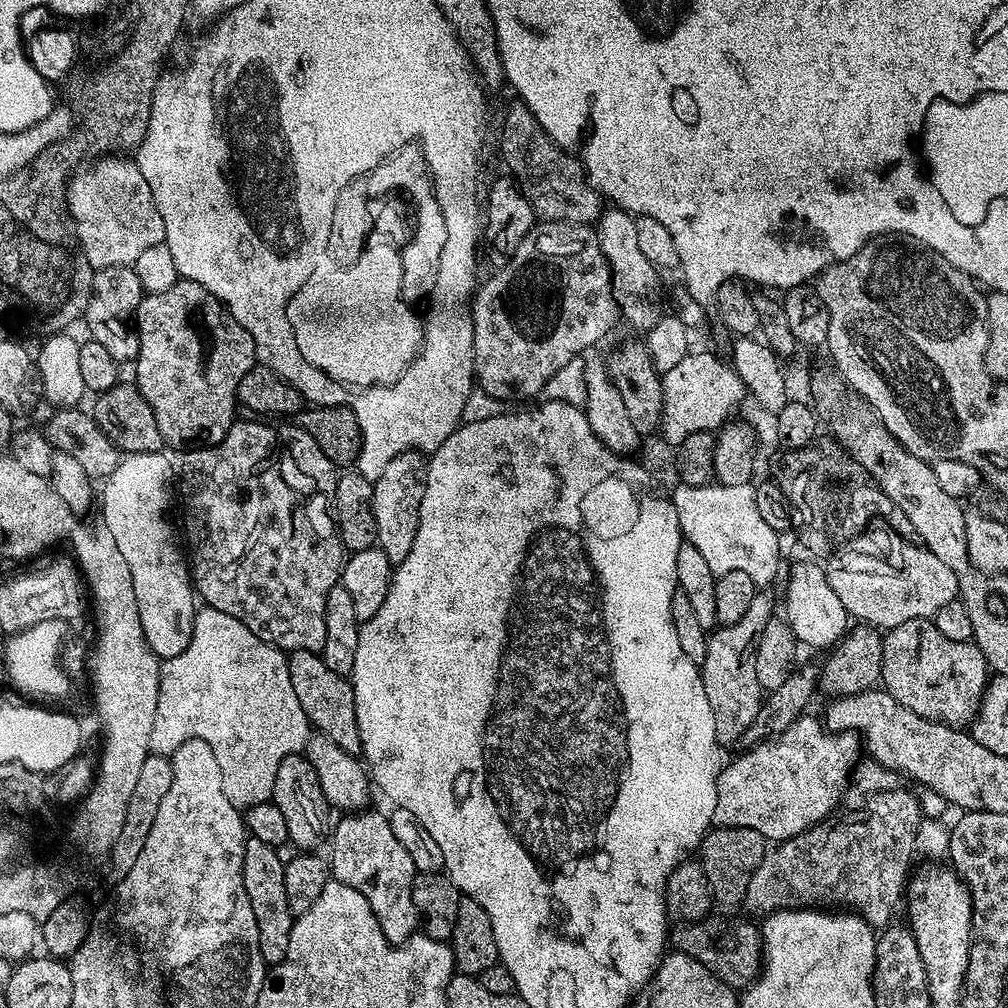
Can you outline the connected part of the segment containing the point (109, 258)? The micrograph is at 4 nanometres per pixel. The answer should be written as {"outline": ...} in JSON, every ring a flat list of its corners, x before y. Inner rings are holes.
{"outline":[[107,154,89,159,73,180,70,199,93,270,135,265,138,254,164,243,162,214,158,214,148,180,142,178,135,159,127,155]]}

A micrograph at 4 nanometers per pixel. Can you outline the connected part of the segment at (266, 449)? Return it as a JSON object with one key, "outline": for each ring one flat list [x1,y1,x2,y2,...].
{"outline":[[240,418,233,422,226,434,226,438,222,438,220,444,193,447,191,450,185,451,179,461,178,496,179,499,180,496,184,499,184,528,188,531,186,548,190,553,190,571,194,591,207,607,222,610,222,614,230,614,230,618,238,618,250,631,258,634,258,638,262,638,262,642,274,644,285,653,297,652,298,650,323,653,326,646,326,622,302,622,302,604,304,604,304,600,322,602,322,598,328,597,326,588,332,588,334,585,341,583,342,577,338,574,338,564,344,564,346,549,338,548,338,542,334,542,334,544,326,542,324,544,320,538,316,538,310,524,308,524,308,516,312,516,310,510,316,508,314,504,318,500,330,500,336,489,338,468,337,465,328,461,326,454,322,454,318,442,314,442,312,435,295,423,261,422,256,418,248,419,252,420]]}

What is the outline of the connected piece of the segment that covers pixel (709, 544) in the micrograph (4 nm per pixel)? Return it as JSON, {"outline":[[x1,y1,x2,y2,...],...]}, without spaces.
{"outline":[[719,482,704,485,681,483,670,492,683,537,706,558,706,566,717,576,730,570,742,570,754,578,757,586,768,586,780,568,781,537,762,519,756,490,751,483,726,486]]}

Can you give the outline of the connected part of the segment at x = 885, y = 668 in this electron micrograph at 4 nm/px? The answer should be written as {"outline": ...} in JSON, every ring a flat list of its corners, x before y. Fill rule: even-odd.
{"outline":[[931,619,902,622,887,629,883,637,880,679,889,694,902,706,914,710,914,714,923,720,949,726,971,725,980,706,980,696,990,679,990,669,979,646,972,640,953,642,951,638,945,638]]}

